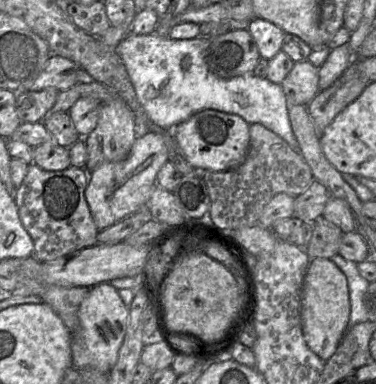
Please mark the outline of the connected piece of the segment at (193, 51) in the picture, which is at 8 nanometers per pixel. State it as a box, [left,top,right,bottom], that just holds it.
[116,33,299,151]

